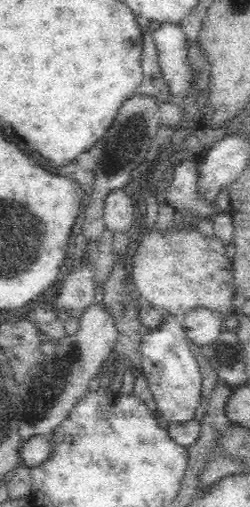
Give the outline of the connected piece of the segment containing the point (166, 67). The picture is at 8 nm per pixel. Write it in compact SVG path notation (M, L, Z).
M165 22L151 34L164 78L172 87L174 101L177 102L180 95L188 90L188 83L192 79L186 62L185 33L179 24Z

